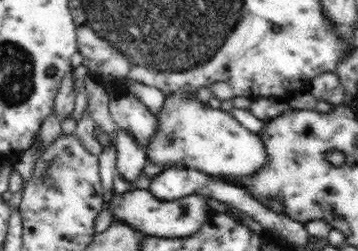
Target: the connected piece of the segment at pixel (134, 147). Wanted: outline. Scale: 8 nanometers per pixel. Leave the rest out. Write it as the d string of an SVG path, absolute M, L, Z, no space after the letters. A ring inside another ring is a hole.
M117 128L115 136L117 136L116 171L126 182L135 182L148 163L146 151L143 151L138 142L123 129Z

